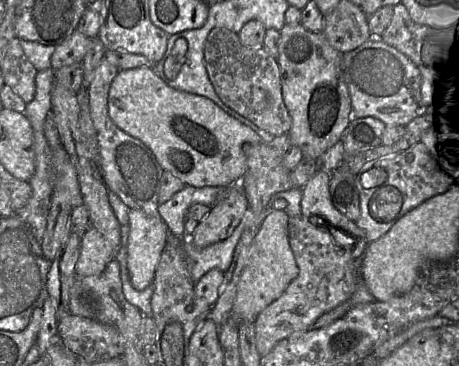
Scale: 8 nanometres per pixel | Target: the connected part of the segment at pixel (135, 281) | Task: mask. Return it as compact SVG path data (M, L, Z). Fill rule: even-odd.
M130 209L127 267L132 286L142 291L154 280L155 270L168 237L161 217Z

